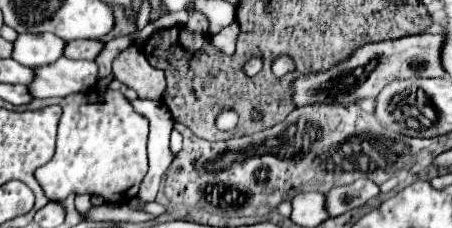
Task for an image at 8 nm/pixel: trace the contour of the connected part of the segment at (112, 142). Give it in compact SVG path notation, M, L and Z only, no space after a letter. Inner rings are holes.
M113 89L73 93L57 101L35 99L25 107L41 109L53 103L63 107L57 133L57 151L49 163L35 171L35 179L39 181L47 199L59 201L69 193L87 193L101 195L107 203L127 203L131 197L135 197L147 173L147 117L139 115L127 97Z

